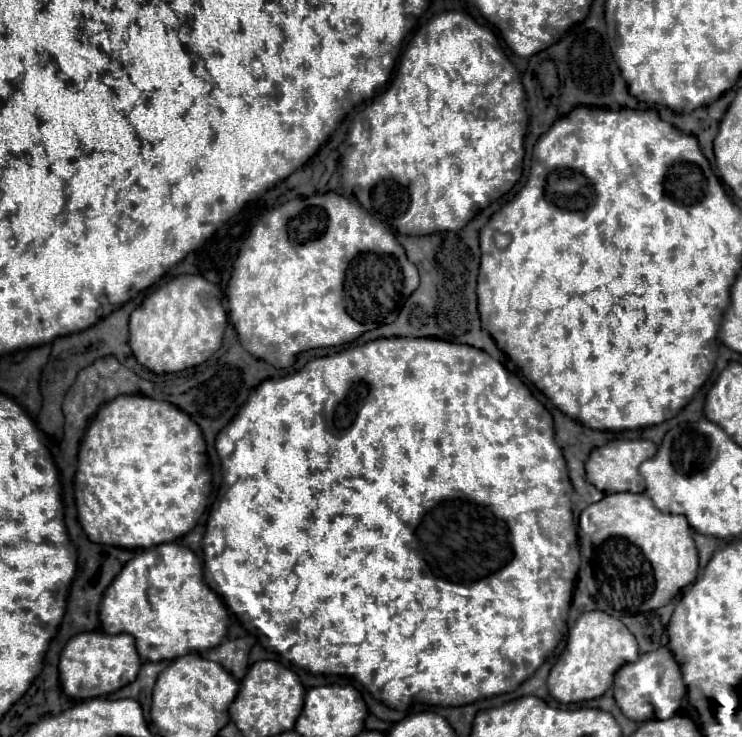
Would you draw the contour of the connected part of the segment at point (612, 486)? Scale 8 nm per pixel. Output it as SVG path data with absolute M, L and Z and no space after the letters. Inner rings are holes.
M648 439L610 441L610 443L606 443L590 453L590 459L586 461L586 481L592 483L602 493L620 493L620 491L644 493L646 485L638 473L638 467L640 467L640 463L650 459L654 453L656 453L656 445Z

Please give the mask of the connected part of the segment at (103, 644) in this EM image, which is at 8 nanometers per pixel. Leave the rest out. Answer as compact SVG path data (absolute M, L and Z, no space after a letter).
M100 631L80 633L72 637L60 653L60 683L62 691L72 699L92 699L118 691L132 683L140 669L140 657L132 637L126 633L108 635Z

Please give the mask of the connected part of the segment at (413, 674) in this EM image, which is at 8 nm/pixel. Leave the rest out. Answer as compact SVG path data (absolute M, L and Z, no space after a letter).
M390 337L390 339L376 339L362 347L350 347L340 352L320 357L310 361L302 367L302 371L288 375L288 377L266 379L260 383L248 397L248 401L240 407L234 421L230 421L216 437L216 451L222 461L224 471L223 488L226 493L216 505L213 503L208 523L206 523L206 535L202 539L202 550L204 554L203 575L204 581L216 591L216 595L226 603L238 618L243 628L254 635L258 643L266 650L272 650L284 657L286 661L294 663L296 667L302 667L314 675L339 675L350 677L360 685L366 687L374 699L382 701L384 705L392 709L406 709L410 703L424 703L424 705L438 705L438 707L460 707L474 703L478 699L502 695L514 691L522 681L526 681L542 663L544 659L556 649L560 639L566 631L566 617L572 603L572 587L580 567L580 553L578 553L578 533L572 514L572 483L568 479L568 469L564 455L560 447L554 441L554 425L552 415L546 411L546 407L532 395L532 391L516 377L510 375L510 371L496 359L492 359L486 351L480 351L470 345L460 343L448 343L440 339L426 339L426 337Z

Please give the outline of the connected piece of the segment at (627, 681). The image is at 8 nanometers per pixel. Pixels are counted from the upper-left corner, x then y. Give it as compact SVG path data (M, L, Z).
M660 647L656 651L640 655L638 661L622 665L614 679L614 699L622 713L632 721L650 721L650 719L668 719L672 717L682 697L686 695L686 685L678 663L674 661L670 649Z

